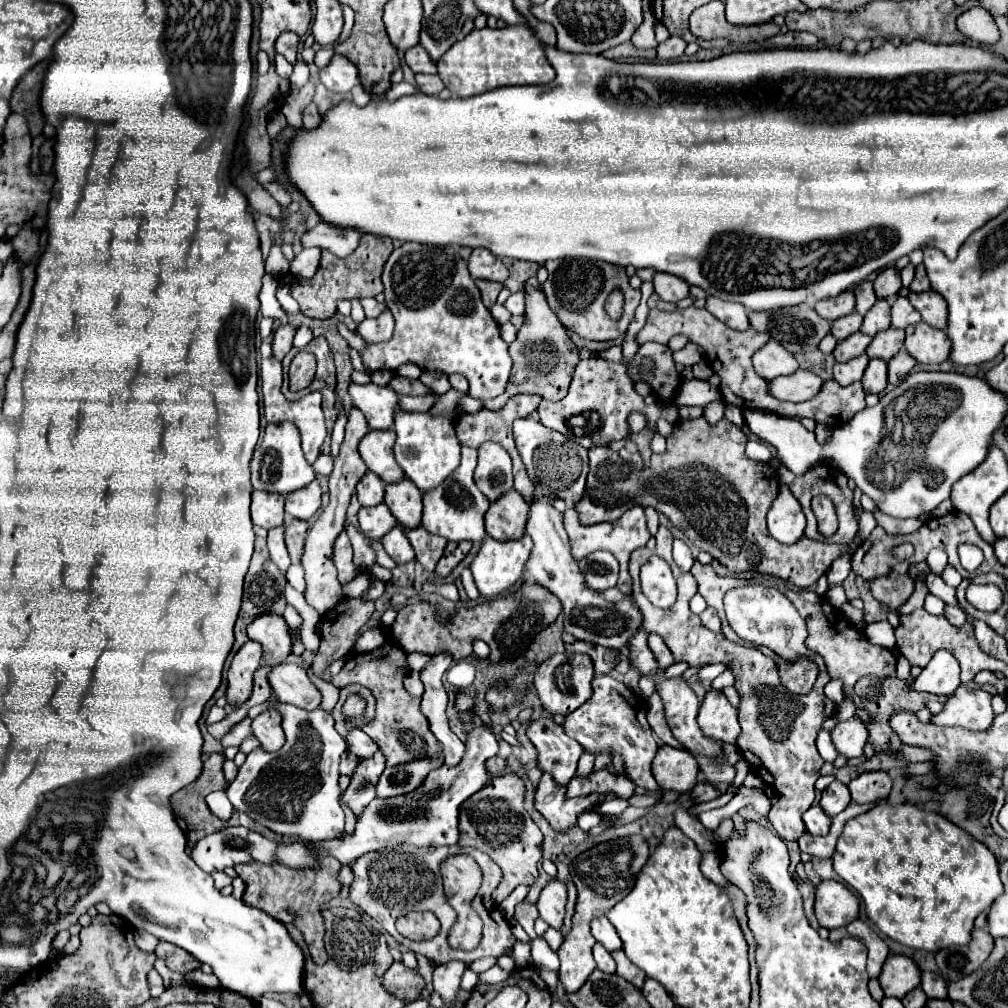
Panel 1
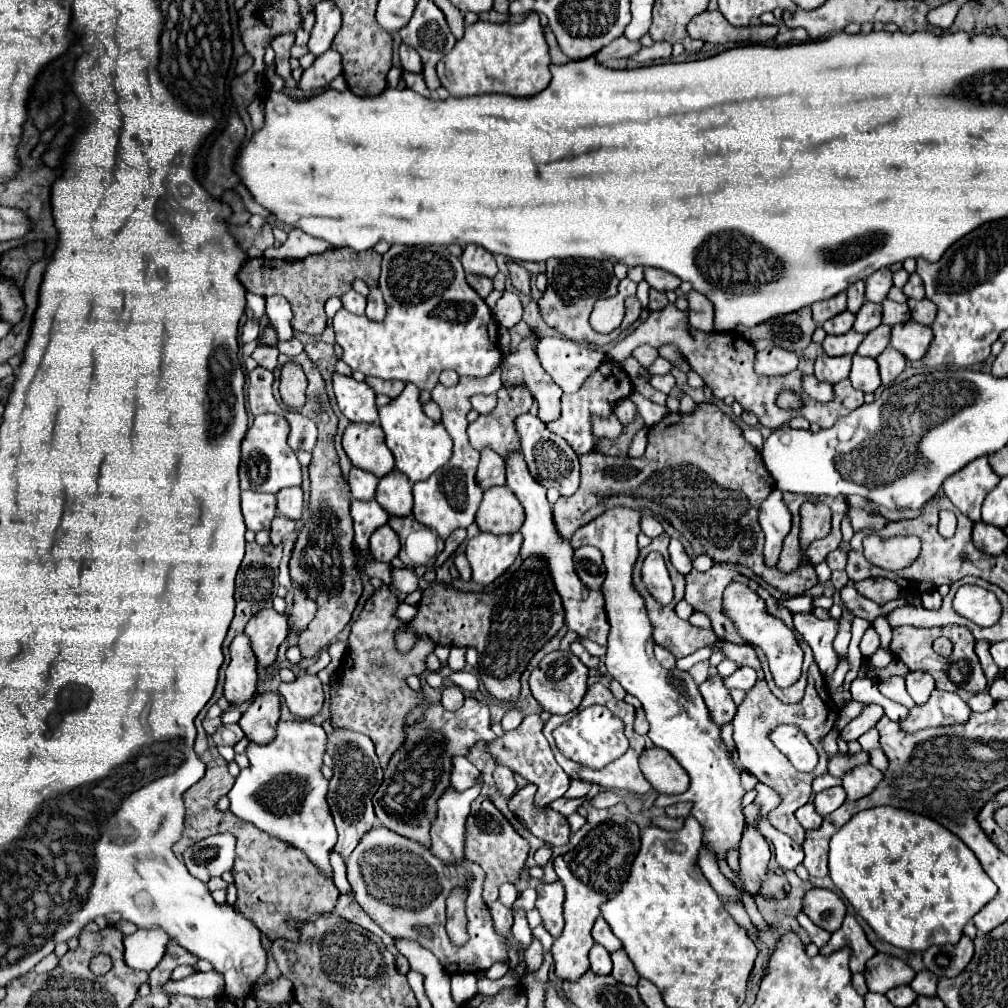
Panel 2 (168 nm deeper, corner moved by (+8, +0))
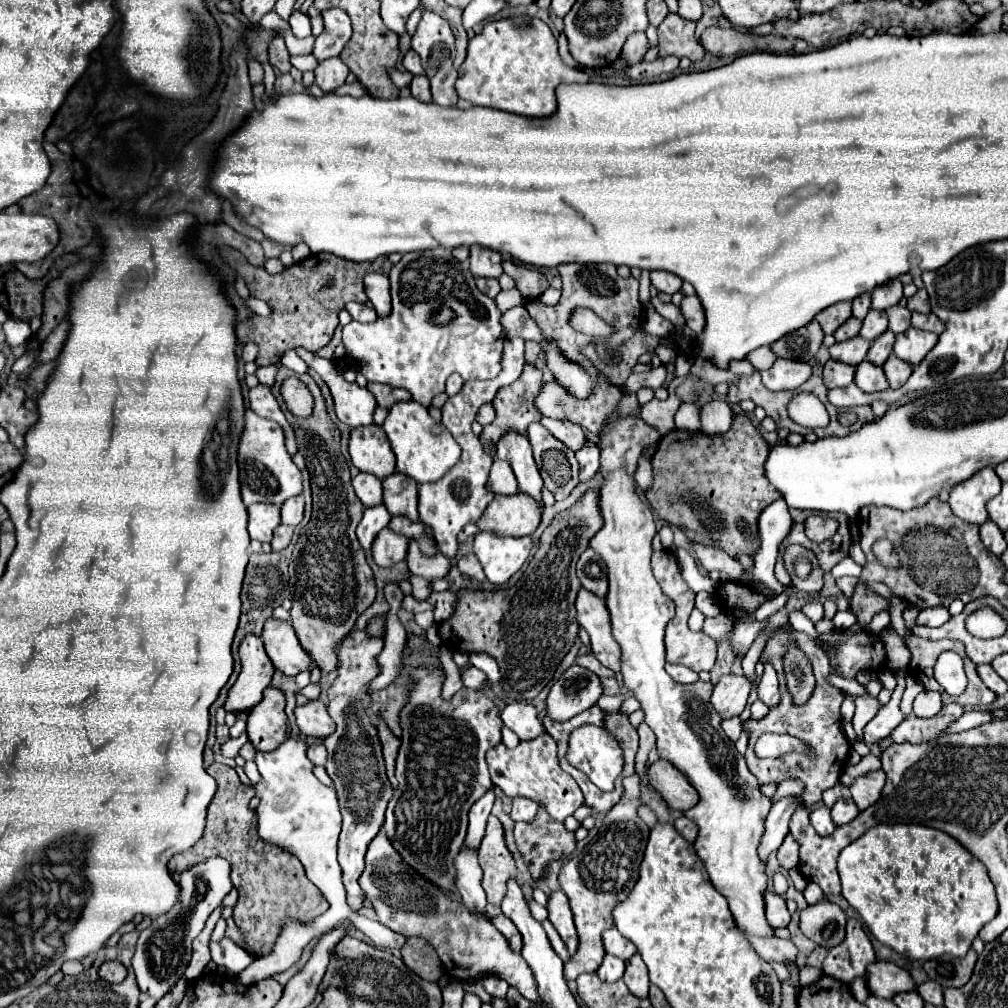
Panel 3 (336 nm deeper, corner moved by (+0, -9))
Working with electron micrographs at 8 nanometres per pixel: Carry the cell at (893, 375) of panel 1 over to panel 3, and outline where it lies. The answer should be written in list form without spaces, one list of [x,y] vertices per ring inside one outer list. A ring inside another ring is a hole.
[[[890,355],[890,359],[886,359],[886,363],[882,365],[882,369],[884,369],[886,379],[890,383],[890,389],[900,389],[908,381],[908,377],[912,373],[912,365],[904,363],[896,355]]]

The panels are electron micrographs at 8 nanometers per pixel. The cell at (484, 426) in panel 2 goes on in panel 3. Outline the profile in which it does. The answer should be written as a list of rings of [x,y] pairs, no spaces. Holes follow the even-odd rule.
[[[526,363],[522,375],[512,385],[502,387],[496,393],[496,397],[492,399],[496,419],[490,425],[486,425],[480,435],[488,453],[490,443],[498,443],[500,435],[504,435],[508,427],[526,433],[530,423],[542,419],[534,407],[534,399],[540,393],[540,387],[542,387],[542,371],[536,365]]]

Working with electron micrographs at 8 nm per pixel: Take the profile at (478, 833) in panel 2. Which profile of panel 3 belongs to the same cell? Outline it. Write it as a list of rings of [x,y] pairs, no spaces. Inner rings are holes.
[[[490,815],[488,819],[486,837],[478,853],[478,863],[484,873],[482,887],[488,895],[488,903],[500,905],[500,901],[506,895],[506,881],[516,877],[516,873],[514,873],[514,859],[504,843],[502,823],[494,815]]]

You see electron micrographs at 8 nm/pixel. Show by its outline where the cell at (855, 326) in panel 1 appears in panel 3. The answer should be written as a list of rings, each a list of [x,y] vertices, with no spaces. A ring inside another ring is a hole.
[[[850,317],[844,325],[840,325],[840,329],[834,333],[834,337],[836,337],[836,341],[852,339],[852,337],[856,337],[856,335],[858,335],[860,327],[862,327],[862,321],[860,321],[860,319],[856,319],[856,317]]]

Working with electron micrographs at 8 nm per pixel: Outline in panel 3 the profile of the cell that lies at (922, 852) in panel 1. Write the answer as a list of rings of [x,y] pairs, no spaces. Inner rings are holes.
[[[876,825],[852,841],[838,859],[844,899],[860,913],[870,933],[886,947],[910,957],[928,961],[942,955],[964,957],[978,931],[998,913],[998,899],[986,867],[974,859],[956,839],[944,831],[924,825]]]

